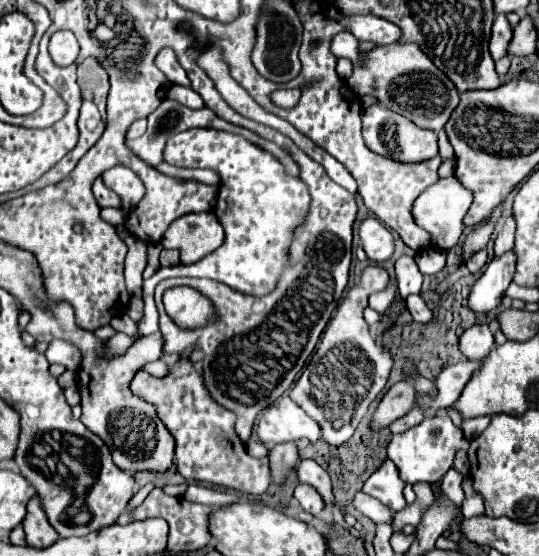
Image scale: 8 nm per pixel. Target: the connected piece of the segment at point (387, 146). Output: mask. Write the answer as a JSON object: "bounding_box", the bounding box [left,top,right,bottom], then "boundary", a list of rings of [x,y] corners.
{"bounding_box":[363,104,437,162],"boundary":[[[381,104],[369,106],[363,120],[363,138],[369,150],[383,154],[383,156],[391,156],[397,160],[405,160],[405,162],[421,162],[425,158],[433,158],[437,152],[437,134],[433,130],[425,130],[415,126],[411,120],[387,110]]]}

